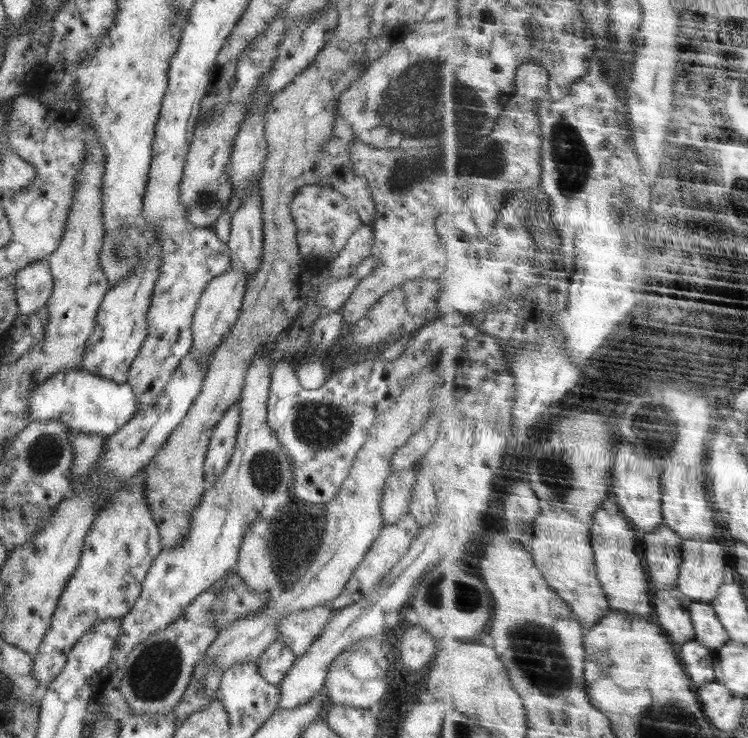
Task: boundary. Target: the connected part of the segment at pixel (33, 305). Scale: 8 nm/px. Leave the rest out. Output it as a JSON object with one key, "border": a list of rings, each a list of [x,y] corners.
{"border":[[[48,259],[37,260],[20,267],[12,277],[20,315],[30,316],[47,306],[54,280]]]}

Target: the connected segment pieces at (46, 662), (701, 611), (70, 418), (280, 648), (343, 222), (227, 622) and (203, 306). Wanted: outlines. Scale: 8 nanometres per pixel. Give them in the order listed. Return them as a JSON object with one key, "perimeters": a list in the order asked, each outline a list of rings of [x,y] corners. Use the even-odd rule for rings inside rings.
{"perimeters":[[[[143,470],[124,491],[116,493],[105,508],[100,509],[92,528],[87,532],[82,558],[74,574],[67,580],[52,624],[46,631],[38,652],[34,654],[31,674],[40,686],[48,686],[64,668],[67,654],[91,626],[126,616],[139,597],[142,581],[162,550],[158,526],[146,503],[146,477]]],[[[695,601],[693,604],[693,622],[696,627],[697,638],[712,650],[722,648],[732,638],[722,624],[721,616],[710,602]]],[[[84,370],[58,371],[33,388],[27,403],[32,421],[59,420],[78,433],[98,433],[102,438],[114,434],[142,408],[127,382],[116,384]]],[[[281,640],[274,641],[256,661],[259,673],[270,683],[277,685],[285,678],[297,656]]],[[[322,184],[297,188],[289,207],[296,227],[300,256],[308,264],[311,274],[327,268],[344,248],[350,236],[363,224],[348,197]]],[[[230,571],[228,573],[223,593],[219,598],[219,605],[215,608],[214,616],[212,616],[220,631],[250,615],[260,613],[267,606],[272,595],[253,593],[237,572]]],[[[229,268],[227,272],[216,276],[207,285],[198,299],[198,304],[196,304],[196,310],[193,314],[191,324],[193,345],[191,350],[197,350],[201,354],[211,356],[222,344],[222,341],[227,337],[239,317],[249,279],[250,275],[238,273],[236,268]]]]}

